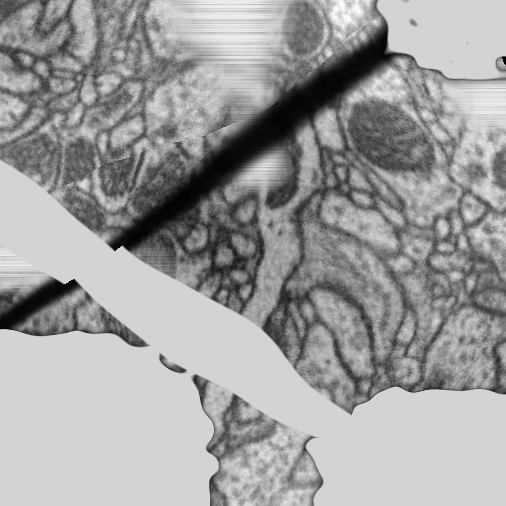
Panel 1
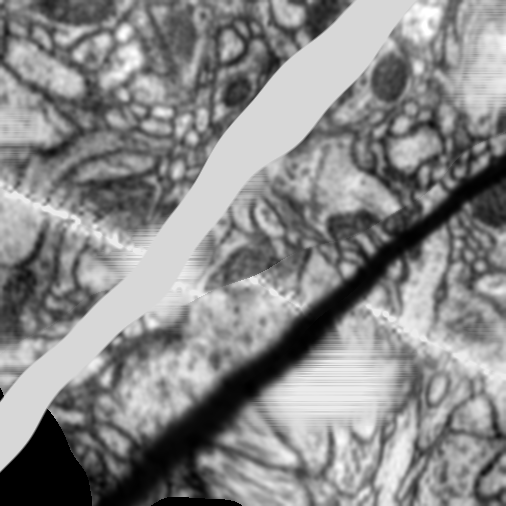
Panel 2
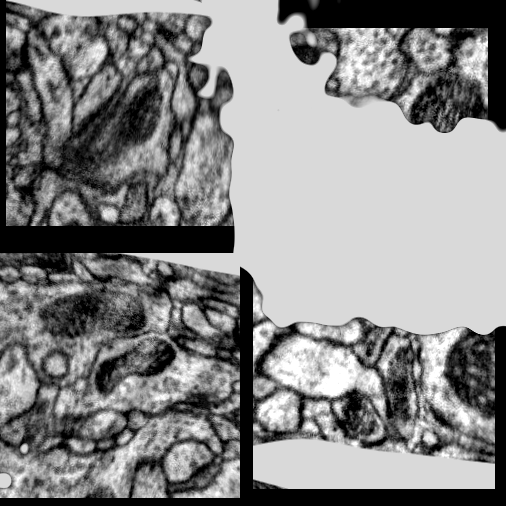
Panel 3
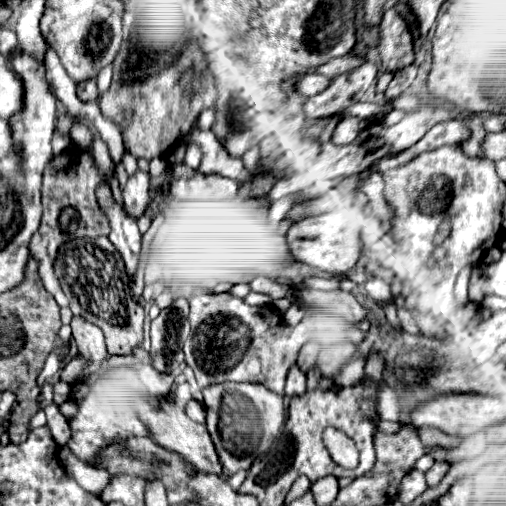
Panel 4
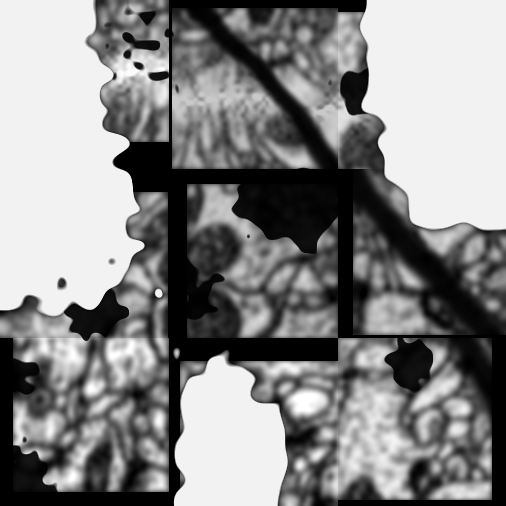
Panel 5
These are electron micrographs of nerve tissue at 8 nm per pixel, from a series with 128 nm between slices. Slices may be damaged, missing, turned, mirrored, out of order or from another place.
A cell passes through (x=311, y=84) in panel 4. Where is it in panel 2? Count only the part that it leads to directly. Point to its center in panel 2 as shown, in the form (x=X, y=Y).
(x=191, y=34)

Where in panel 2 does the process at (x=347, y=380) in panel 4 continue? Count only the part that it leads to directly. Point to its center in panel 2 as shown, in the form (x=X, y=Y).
(x=352, y=211)

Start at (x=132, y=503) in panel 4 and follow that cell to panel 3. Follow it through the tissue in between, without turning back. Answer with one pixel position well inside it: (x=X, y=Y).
(x=71, y=320)

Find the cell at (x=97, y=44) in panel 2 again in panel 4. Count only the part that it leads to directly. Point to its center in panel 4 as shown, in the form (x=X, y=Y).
(x=87, y=91)

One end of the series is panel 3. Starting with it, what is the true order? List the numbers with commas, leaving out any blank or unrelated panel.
3, 1, 2, 5, 4

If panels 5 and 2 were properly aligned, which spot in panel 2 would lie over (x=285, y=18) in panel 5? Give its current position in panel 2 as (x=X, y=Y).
(x=416, y=81)

